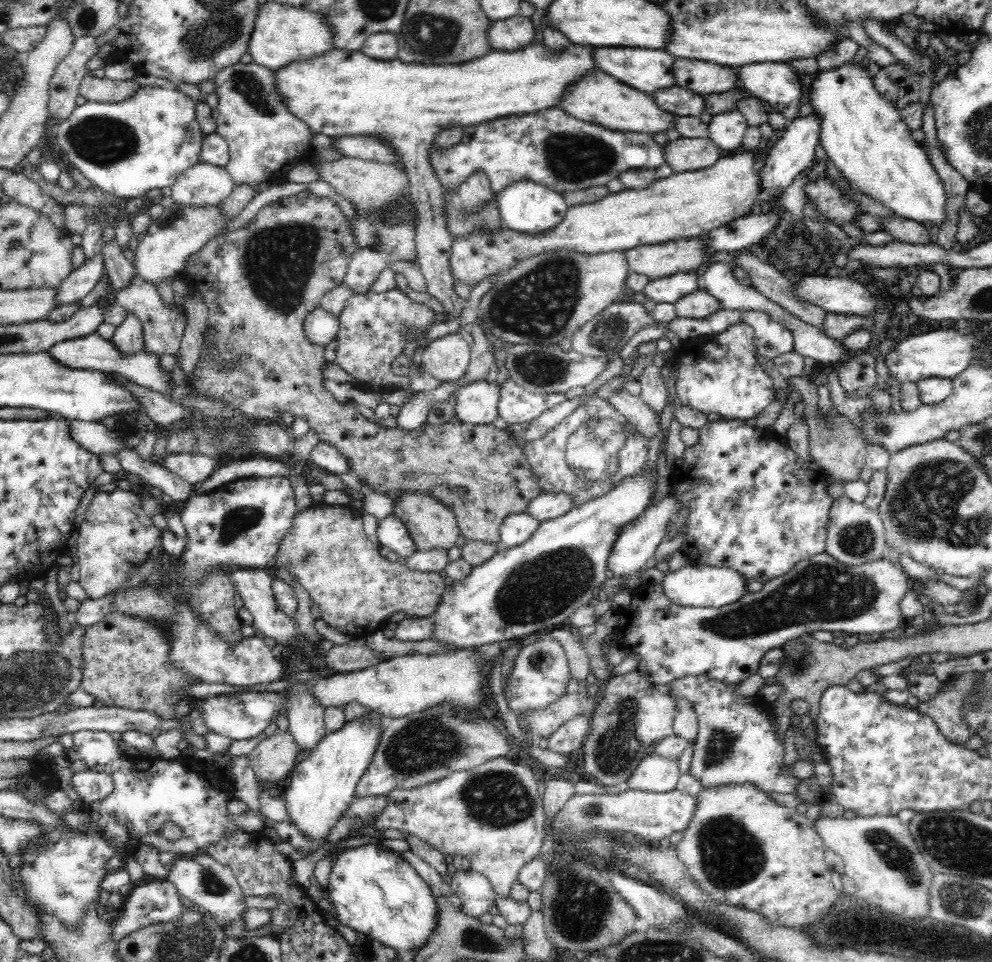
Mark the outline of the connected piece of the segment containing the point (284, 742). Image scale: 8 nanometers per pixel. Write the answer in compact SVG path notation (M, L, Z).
M279 731L260 743L246 756L256 780L270 784L284 781L301 757L294 737Z

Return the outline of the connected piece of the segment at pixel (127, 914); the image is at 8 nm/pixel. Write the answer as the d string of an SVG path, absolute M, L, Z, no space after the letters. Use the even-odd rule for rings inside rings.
M167 878L134 887L123 898L122 909L118 919L116 919L115 924L112 926L110 939L117 944L117 942L120 942L125 936L149 924L160 924L178 920L185 911L180 897L181 894L176 888L176 885Z

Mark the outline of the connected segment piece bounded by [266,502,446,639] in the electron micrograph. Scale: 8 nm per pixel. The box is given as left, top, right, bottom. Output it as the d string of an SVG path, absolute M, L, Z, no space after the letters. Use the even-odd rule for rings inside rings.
M325 502L311 504L297 511L288 532L278 544L276 556L270 560L267 571L274 576L278 569L285 569L308 592L310 599L322 613L328 626L349 635L365 638L382 628L382 624L396 612L406 612L410 617L430 617L438 610L444 596L445 582L437 572L412 572L404 563L390 563L364 533L359 505L329 505Z

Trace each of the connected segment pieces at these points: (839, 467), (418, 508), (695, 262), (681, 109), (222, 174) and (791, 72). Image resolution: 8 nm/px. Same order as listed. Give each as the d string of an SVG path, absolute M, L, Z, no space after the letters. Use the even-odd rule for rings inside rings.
M789 376L786 382L789 387L794 388L801 396L800 410L803 411L807 418L809 427L809 445L812 460L822 468L826 475L832 475L840 481L852 482L860 479L862 469L865 467L865 458L867 454L868 441L859 429L858 423L851 421L849 416L836 415L831 429L824 419L818 415L818 392L817 386L809 382L809 379L802 376Z
M404 493L395 500L393 509L393 513L399 516L406 525L410 539L414 541L414 550L431 551L436 549L448 552L450 548L456 546L460 531L454 513L434 497L426 495L426 493Z
M698 237L678 242L666 242L656 246L638 246L624 252L630 272L648 276L650 280L668 276L676 272L696 270L702 260L710 255L703 250Z
M676 84L660 88L650 96L658 108L670 112L673 116L700 117L703 112L703 96Z
M197 163L172 184L171 202L192 207L219 206L233 186L224 167Z
M756 62L736 68L742 89L758 97L786 120L799 116L800 98L804 92L798 72L784 62Z

